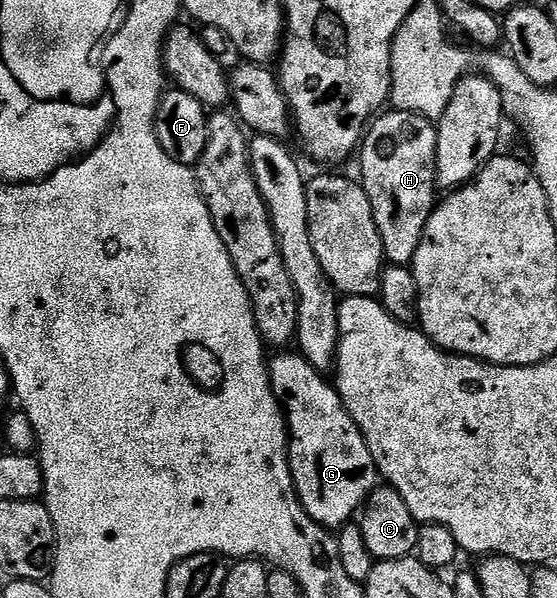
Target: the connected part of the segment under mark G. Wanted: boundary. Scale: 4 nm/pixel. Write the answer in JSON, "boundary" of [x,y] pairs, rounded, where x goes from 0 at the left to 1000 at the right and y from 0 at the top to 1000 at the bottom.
{"boundary":[[[510,585],[496,597],[487,597],[481,612],[481,629],[488,634],[488,651],[496,661],[496,669],[503,674],[503,681],[510,691],[510,699],[517,712],[517,778],[524,788],[524,804],[531,814],[531,824],[537,836],[544,843],[544,849],[567,873],[591,886],[607,886],[627,875],[641,856],[652,848],[661,829],[679,814],[679,791],[675,788],[675,774],[664,759],[664,753],[657,746],[657,732],[643,719],[643,712],[636,706],[636,699],[621,686],[621,679],[614,672],[609,656],[603,654],[603,644],[583,624],[573,622],[549,597],[539,594],[531,585]]]}

